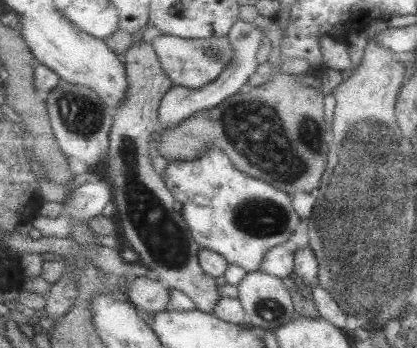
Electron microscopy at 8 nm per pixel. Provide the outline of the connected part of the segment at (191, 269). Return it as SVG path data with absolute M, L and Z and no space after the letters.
M139 40L131 44L126 53L127 78L129 78L130 86L126 92L126 100L122 105L118 106L114 116L114 126L111 132L111 148L106 158L105 179L113 185L115 198L113 202L116 205L122 228L124 230L124 238L127 239L130 249L138 254L138 261L147 269L151 269L171 288L176 288L184 292L195 305L195 309L210 312L215 301L220 297L216 291L214 278L209 276L199 267L198 252L201 249L190 234L190 229L186 225L181 211L173 209L174 196L166 188L163 183L162 176L153 171L151 167L150 152L150 136L157 129L157 110L160 102L166 92L173 86L173 82L161 67L158 61L158 55L155 54L154 47L149 43Z

